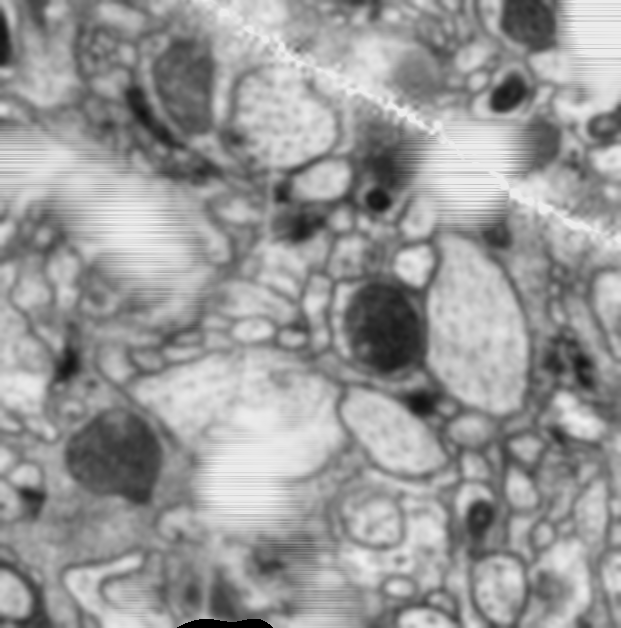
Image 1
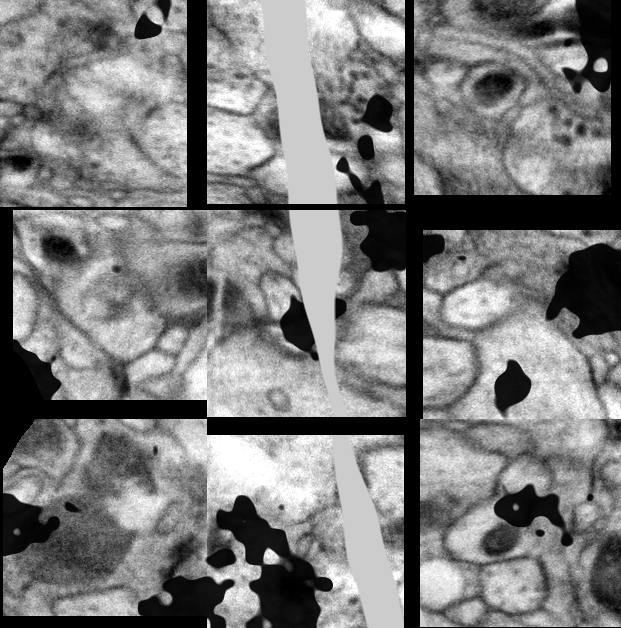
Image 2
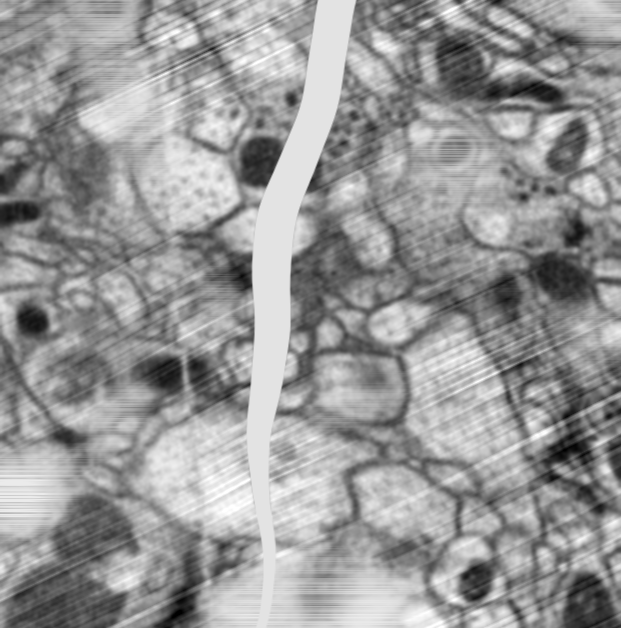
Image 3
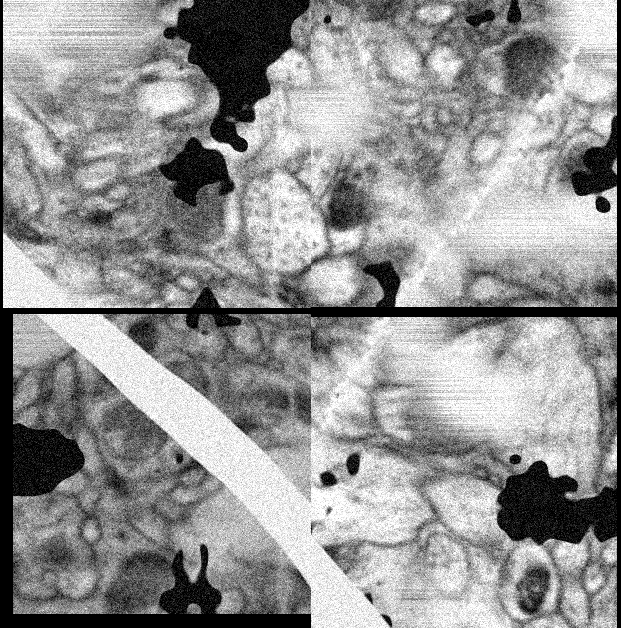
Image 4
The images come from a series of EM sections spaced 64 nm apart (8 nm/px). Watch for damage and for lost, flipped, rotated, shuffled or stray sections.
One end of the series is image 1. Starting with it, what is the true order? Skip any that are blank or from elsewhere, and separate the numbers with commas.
1, 4, 3, 2

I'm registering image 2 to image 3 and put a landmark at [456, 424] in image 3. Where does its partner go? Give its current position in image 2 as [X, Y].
[530, 405]

